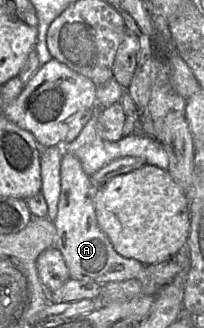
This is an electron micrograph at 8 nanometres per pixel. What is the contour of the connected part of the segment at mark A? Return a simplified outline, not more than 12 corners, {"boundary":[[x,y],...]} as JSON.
{"boundary":[[62,155],[54,246],[70,278],[145,281],[95,213],[99,187]]}

